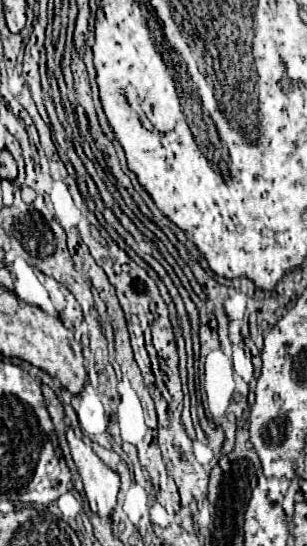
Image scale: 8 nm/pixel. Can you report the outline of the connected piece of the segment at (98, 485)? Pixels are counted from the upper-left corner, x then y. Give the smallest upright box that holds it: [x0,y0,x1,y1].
[67,427,121,519]

